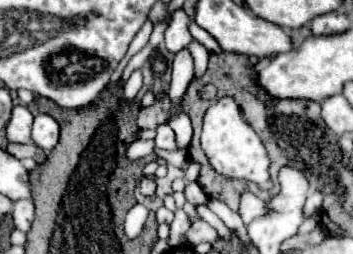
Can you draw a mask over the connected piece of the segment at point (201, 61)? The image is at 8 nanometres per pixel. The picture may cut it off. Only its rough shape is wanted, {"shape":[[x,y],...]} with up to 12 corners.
{"shape":[[196,40],[188,44],[194,58],[196,76],[202,78],[208,68],[208,52]]}

